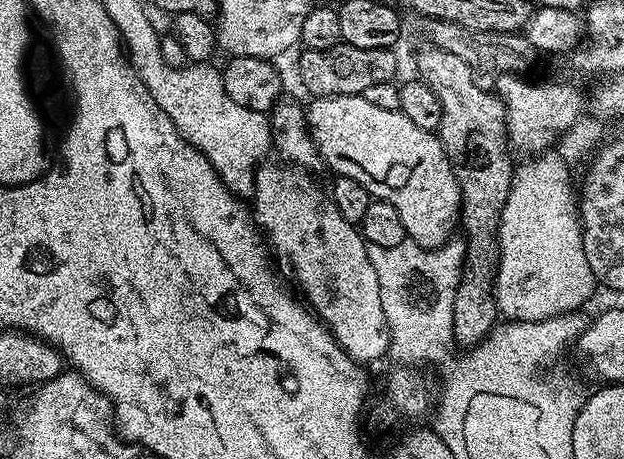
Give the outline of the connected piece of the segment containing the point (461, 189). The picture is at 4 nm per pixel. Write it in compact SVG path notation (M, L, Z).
M434 45L426 46L415 55L415 67L419 70L416 72L418 78L433 89L441 103L441 125L437 134L455 174L455 186L461 196L461 227L467 230L466 262L453 302L455 342L460 348L470 349L480 343L497 323L493 294L497 263L495 230L499 226L499 214L509 197L513 170L507 138L507 114L498 94L490 95L475 84L471 76L473 68L462 55Z

